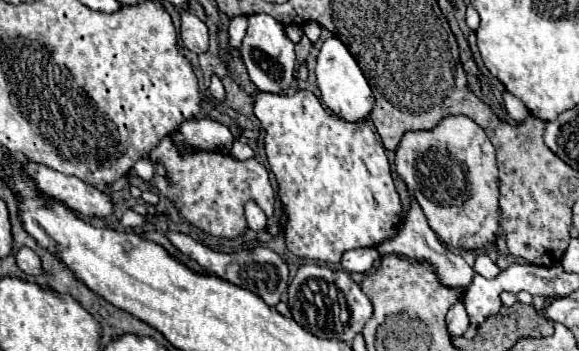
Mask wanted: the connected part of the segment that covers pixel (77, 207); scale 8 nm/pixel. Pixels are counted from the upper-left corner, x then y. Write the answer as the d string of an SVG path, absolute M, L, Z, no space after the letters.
M29 160L21 164L21 170L35 182L41 194L65 204L67 208L71 208L81 216L103 218L113 212L113 204L107 194L99 192L97 188L85 184L75 176L65 176L57 170L51 170L43 164L29 162Z

